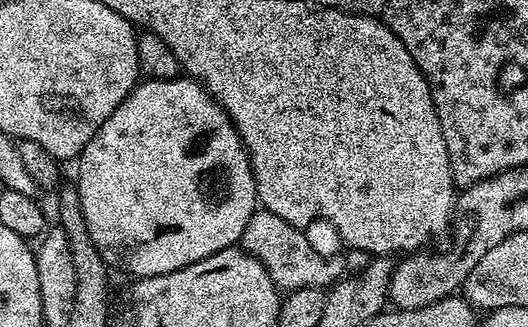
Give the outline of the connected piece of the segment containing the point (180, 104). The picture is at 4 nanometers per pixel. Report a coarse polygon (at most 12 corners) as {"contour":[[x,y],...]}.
{"contour":[[145,79],[80,153],[98,254],[132,278],[239,245],[232,120]]}

